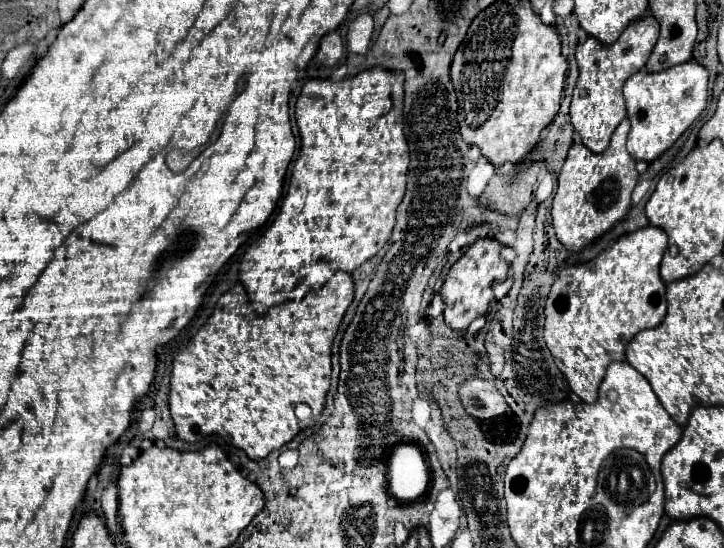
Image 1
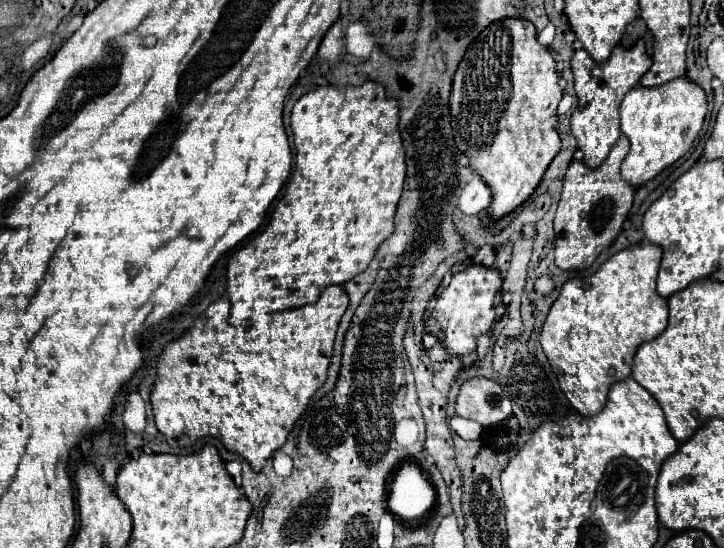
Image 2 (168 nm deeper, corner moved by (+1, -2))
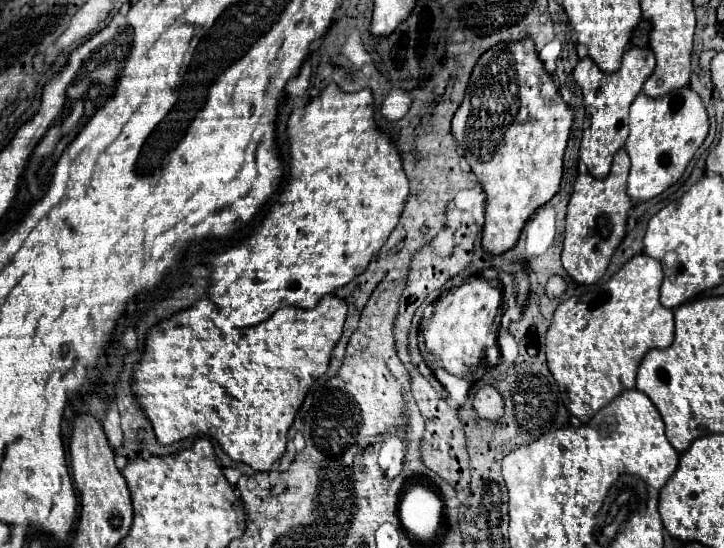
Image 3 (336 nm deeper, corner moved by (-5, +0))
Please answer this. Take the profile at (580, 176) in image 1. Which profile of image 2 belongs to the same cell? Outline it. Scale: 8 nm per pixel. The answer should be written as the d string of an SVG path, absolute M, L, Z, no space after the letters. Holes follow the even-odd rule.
M621 136L611 148L609 156L599 168L587 168L573 160L565 174L561 202L555 214L555 264L561 270L585 270L607 248L617 234L633 206L633 188L621 178L621 162L629 152L629 140Z

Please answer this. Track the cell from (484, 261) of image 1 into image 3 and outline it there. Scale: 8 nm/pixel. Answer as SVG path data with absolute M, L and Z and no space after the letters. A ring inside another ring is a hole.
M483 276L471 278L459 288L449 290L435 306L435 314L423 324L425 346L437 356L437 362L455 376L465 376L483 362L485 350L495 344L491 328L499 314L503 290L499 280L487 280Z

